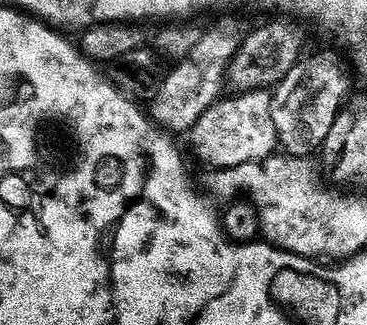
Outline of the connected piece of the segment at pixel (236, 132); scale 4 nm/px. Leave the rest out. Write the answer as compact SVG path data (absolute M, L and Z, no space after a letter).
M266 89L244 90L236 93L235 98L220 97L191 125L191 150L204 162L204 167L220 170L246 162L262 162L270 154L276 153L279 137L273 128L273 112L271 111L271 95Z

